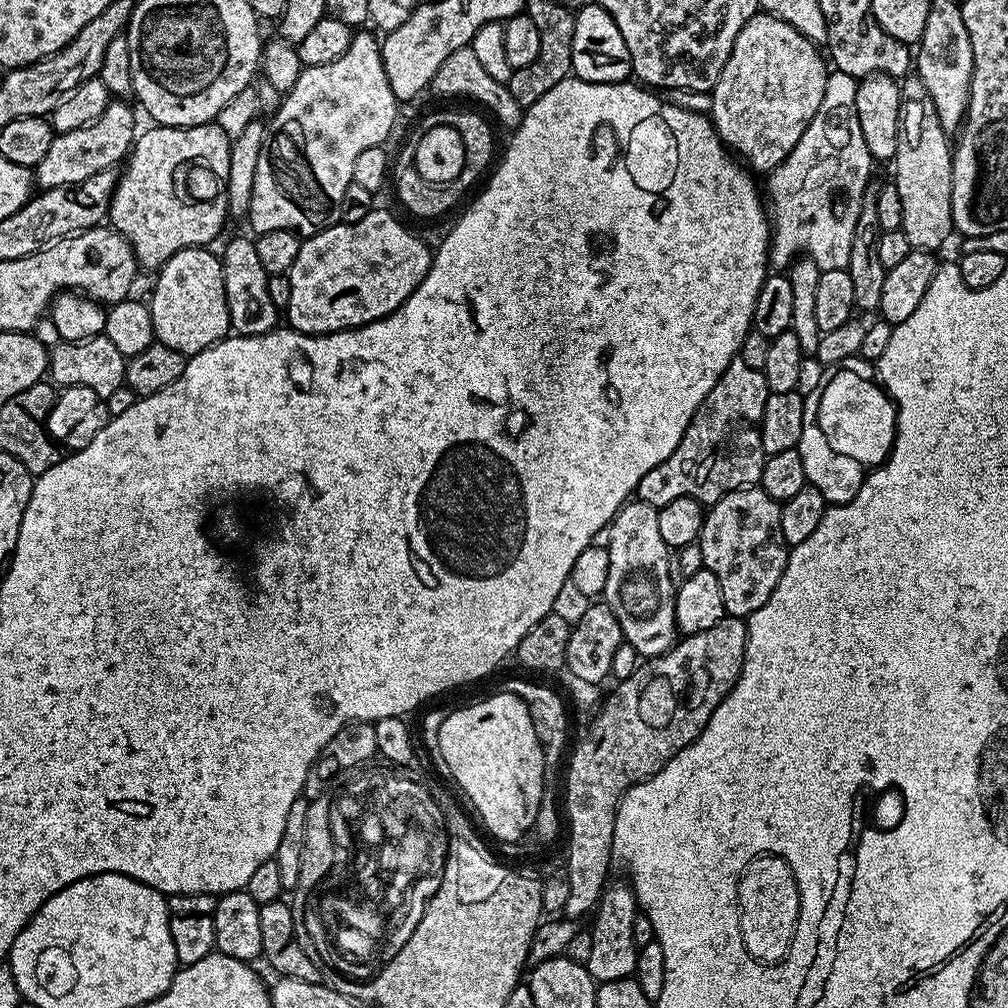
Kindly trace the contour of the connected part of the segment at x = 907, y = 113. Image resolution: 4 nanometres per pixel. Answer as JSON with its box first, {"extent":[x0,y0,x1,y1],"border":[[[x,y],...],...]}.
{"extent":[894,78,954,253],"border":[[[908,78],[900,84],[900,135],[898,136],[898,146],[894,157],[894,165],[896,164],[896,177],[894,183],[898,194],[902,197],[902,222],[900,223],[899,231],[906,234],[906,242],[910,242],[910,246],[917,252],[939,253],[939,248],[948,240],[948,235],[953,235],[954,229],[952,226],[952,199],[954,198],[954,174],[952,173],[952,150],[954,147],[953,141],[950,139],[950,134],[942,126],[942,122],[938,118],[938,110],[934,106],[934,98],[930,98],[930,90],[926,90],[926,86],[918,78]]]}

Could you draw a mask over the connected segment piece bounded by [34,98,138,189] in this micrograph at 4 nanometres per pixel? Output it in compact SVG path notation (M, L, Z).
M113 99L93 124L53 135L46 158L42 158L42 162L38 162L34 169L35 183L41 189L58 186L70 188L86 182L90 174L98 174L107 168L115 169L131 153L137 135L136 116L131 106L123 99Z

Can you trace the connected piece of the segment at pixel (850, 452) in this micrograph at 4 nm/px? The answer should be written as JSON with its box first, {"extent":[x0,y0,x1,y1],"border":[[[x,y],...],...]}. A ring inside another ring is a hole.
{"extent":[818,369,896,468],"border":[[[835,369],[834,374],[821,385],[818,426],[826,436],[826,440],[839,456],[852,458],[866,468],[877,467],[891,455],[896,441],[896,407],[887,391],[869,377]]]}

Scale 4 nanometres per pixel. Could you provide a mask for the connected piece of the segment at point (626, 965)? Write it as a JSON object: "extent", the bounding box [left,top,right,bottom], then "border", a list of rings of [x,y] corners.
{"extent":[587,883,638,984],"border":[[[627,883],[612,884],[605,887],[604,893],[596,903],[594,915],[591,917],[592,946],[587,970],[593,980],[600,984],[614,982],[615,980],[629,979],[636,970],[636,953],[638,945],[634,942],[634,918],[638,914],[636,893]]]}

